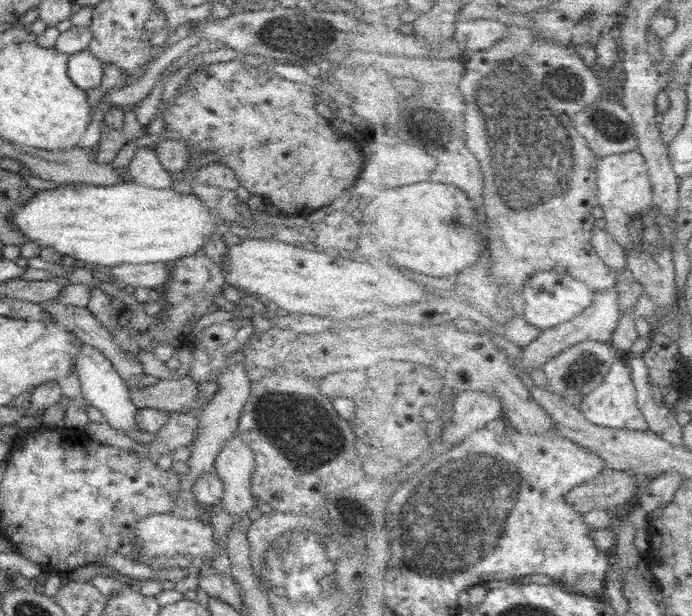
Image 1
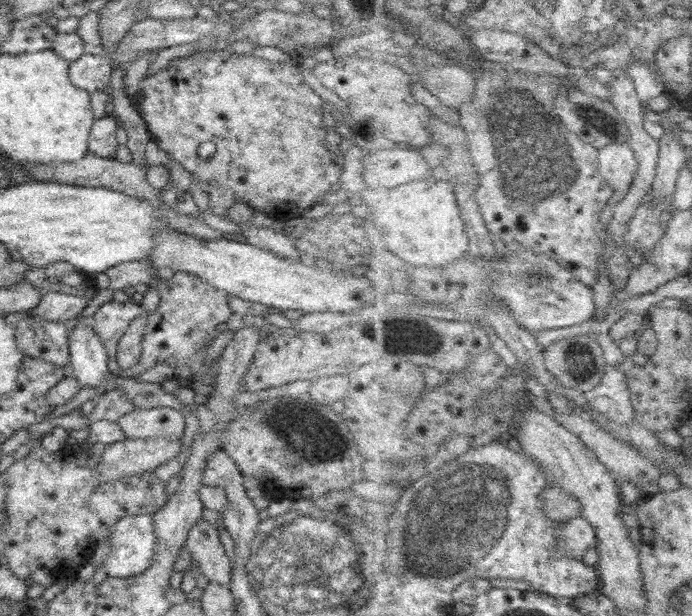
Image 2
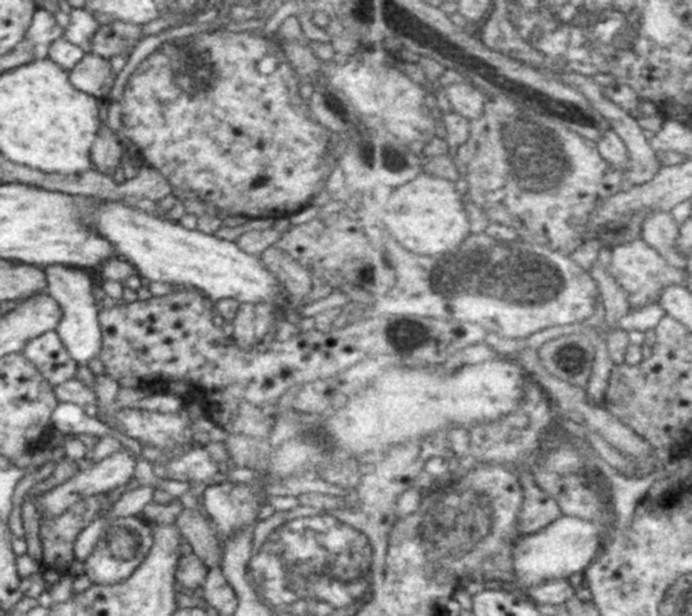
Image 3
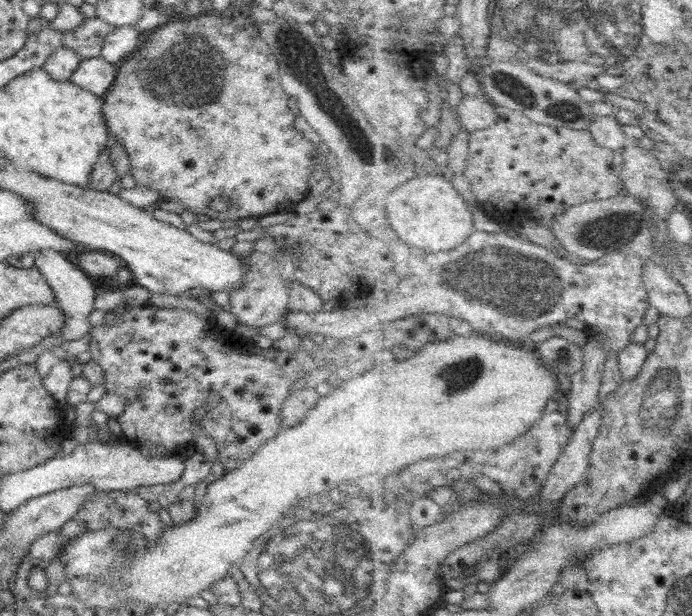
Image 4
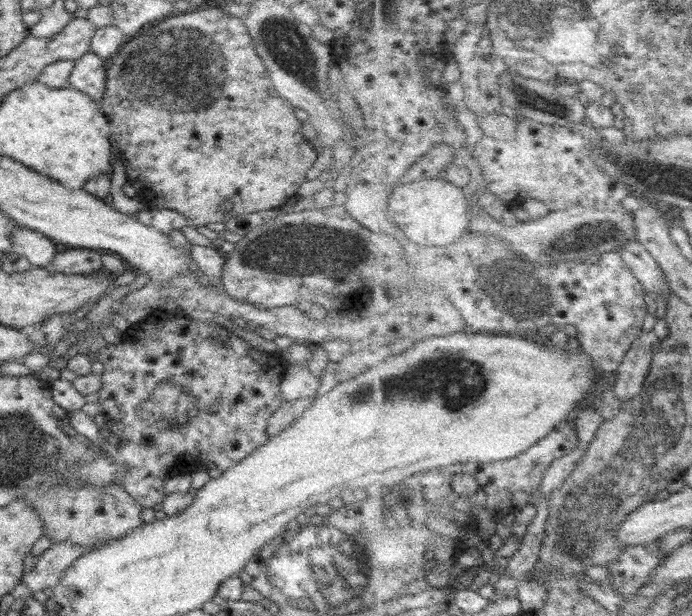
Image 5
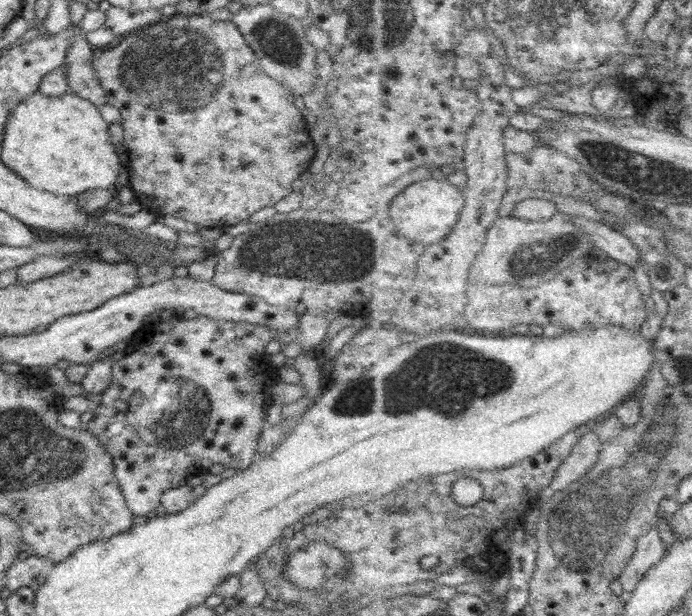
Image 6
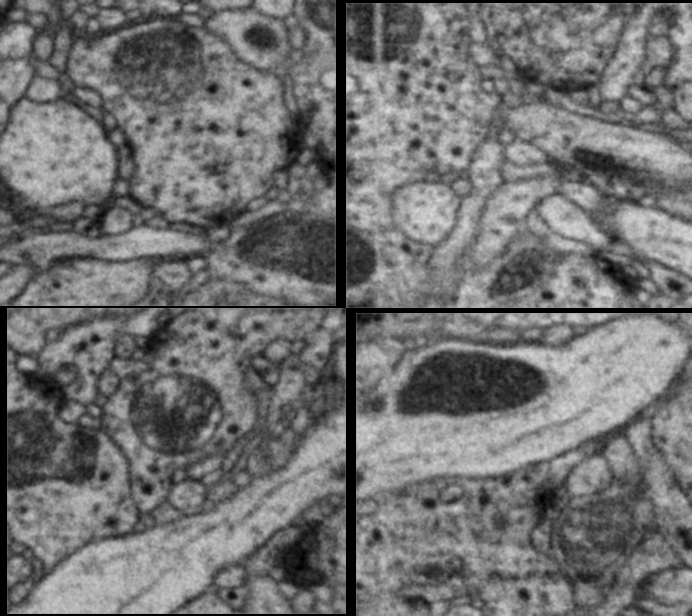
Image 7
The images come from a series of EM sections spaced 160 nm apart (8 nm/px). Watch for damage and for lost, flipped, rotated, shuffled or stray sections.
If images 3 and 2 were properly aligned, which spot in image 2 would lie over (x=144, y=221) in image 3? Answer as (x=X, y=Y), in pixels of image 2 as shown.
(x=144, y=221)

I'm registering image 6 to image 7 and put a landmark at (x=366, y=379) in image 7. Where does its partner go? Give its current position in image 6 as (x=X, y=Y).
(x=357, y=375)

